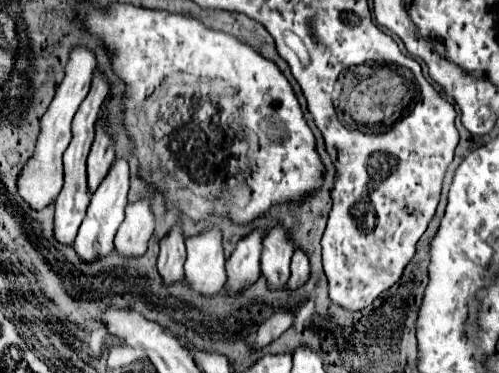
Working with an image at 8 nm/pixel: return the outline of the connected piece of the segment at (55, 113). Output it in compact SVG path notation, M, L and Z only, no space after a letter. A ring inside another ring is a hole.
M76 43L70 51L70 59L66 63L66 75L64 75L62 83L58 85L56 97L42 117L42 131L38 137L36 151L30 157L30 161L26 163L26 167L22 169L22 175L18 177L18 191L20 191L22 199L30 203L32 209L42 209L42 207L50 205L62 189L62 155L72 139L70 123L72 123L72 117L76 115L80 103L88 95L94 67L96 67L96 53L90 47Z

